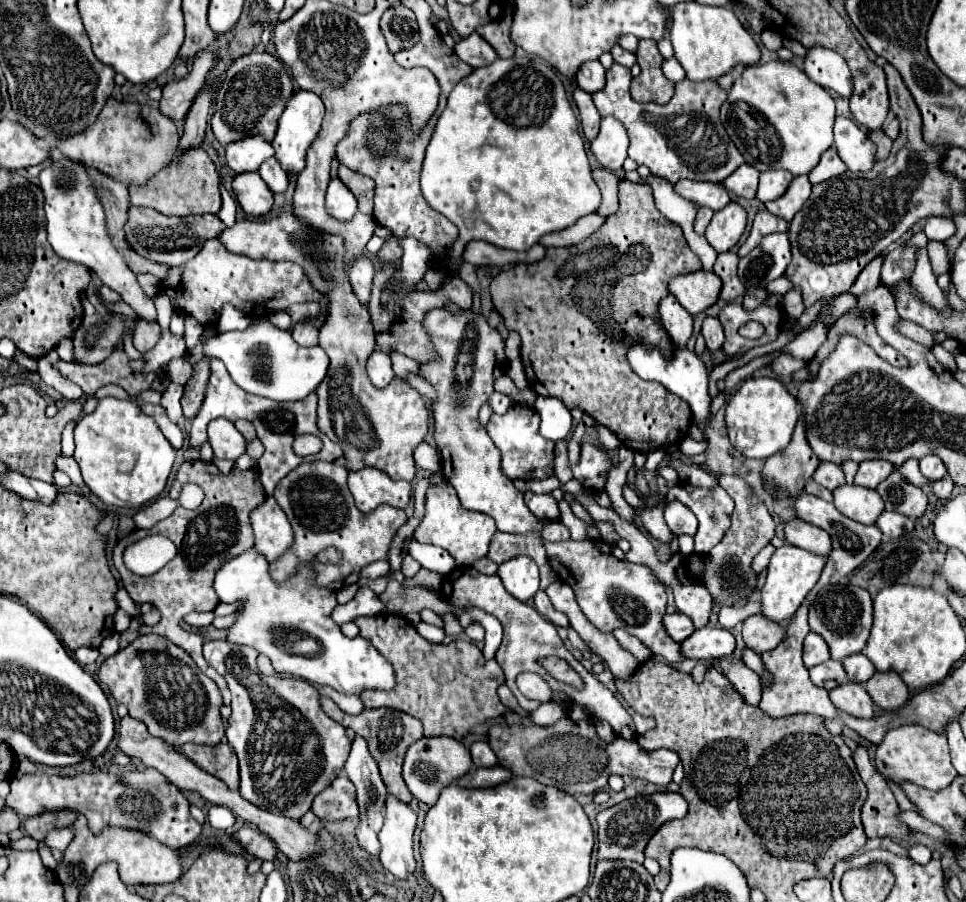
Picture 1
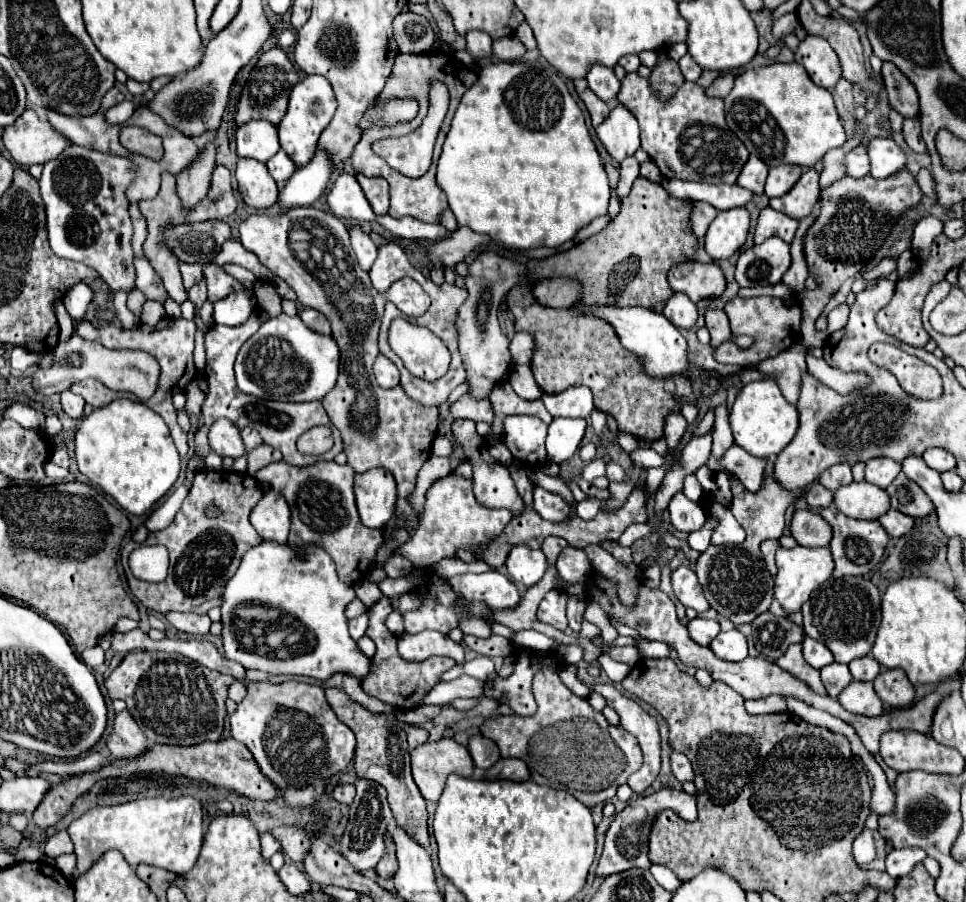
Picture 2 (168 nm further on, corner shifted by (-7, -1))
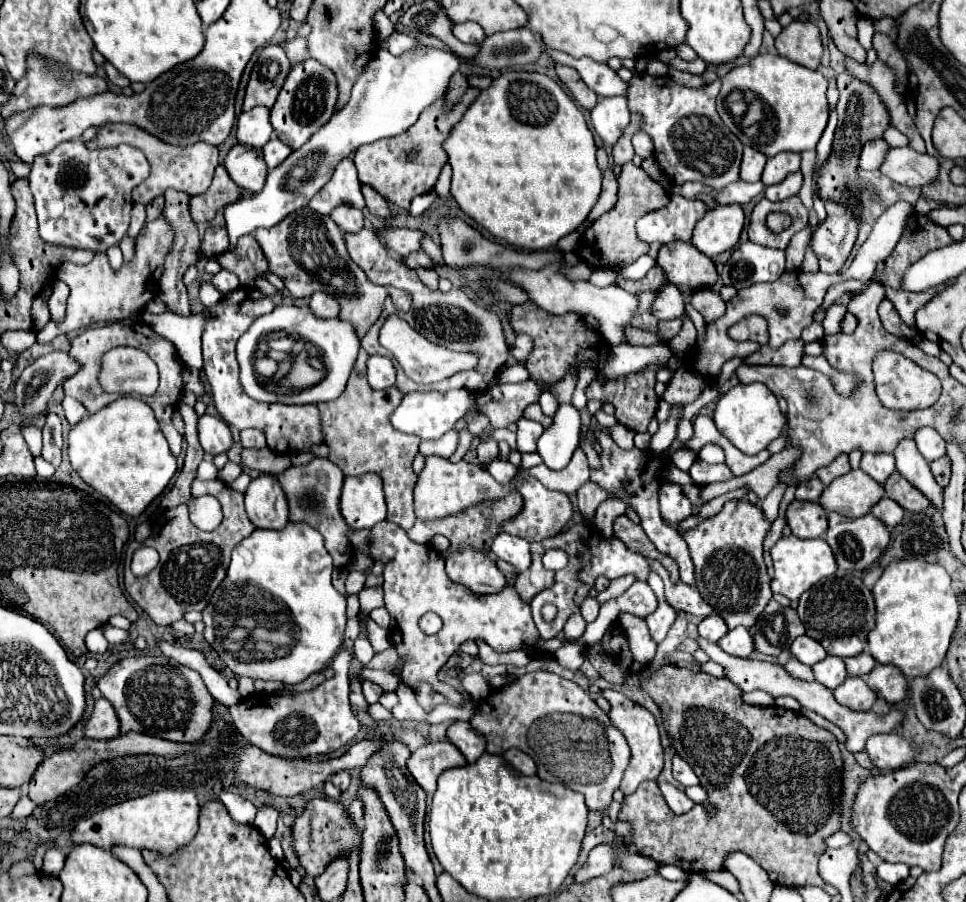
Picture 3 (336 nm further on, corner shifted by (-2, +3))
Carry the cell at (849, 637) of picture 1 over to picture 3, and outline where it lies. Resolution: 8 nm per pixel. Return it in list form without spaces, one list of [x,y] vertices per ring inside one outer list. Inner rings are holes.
[[[857,575],[825,577],[817,581],[799,599],[797,613],[807,629],[807,635],[819,641],[829,655],[853,657],[867,649],[867,633],[875,627],[875,601],[871,591]]]

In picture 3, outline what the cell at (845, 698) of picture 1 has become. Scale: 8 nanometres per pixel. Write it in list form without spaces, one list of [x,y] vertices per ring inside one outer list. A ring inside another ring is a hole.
[[[847,677],[833,691],[833,695],[841,705],[851,707],[855,711],[869,711],[877,699],[877,695],[867,687],[865,679],[861,679],[861,677]]]

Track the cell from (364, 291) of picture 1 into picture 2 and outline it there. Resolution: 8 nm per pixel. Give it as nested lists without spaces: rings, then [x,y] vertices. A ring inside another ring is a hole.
[[[350,229],[350,239],[352,239],[352,249],[358,257],[358,263],[364,271],[370,271],[372,263],[376,261],[376,255],[378,255],[378,249],[376,245],[372,243],[372,239],[362,233],[360,229]]]

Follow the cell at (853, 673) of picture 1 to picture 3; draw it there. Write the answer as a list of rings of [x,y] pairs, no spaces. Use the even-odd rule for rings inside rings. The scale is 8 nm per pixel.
[[[859,653],[859,655],[855,655],[855,657],[845,659],[845,665],[847,665],[847,673],[849,673],[849,675],[865,677],[865,675],[875,667],[875,659],[873,659],[869,653]]]

